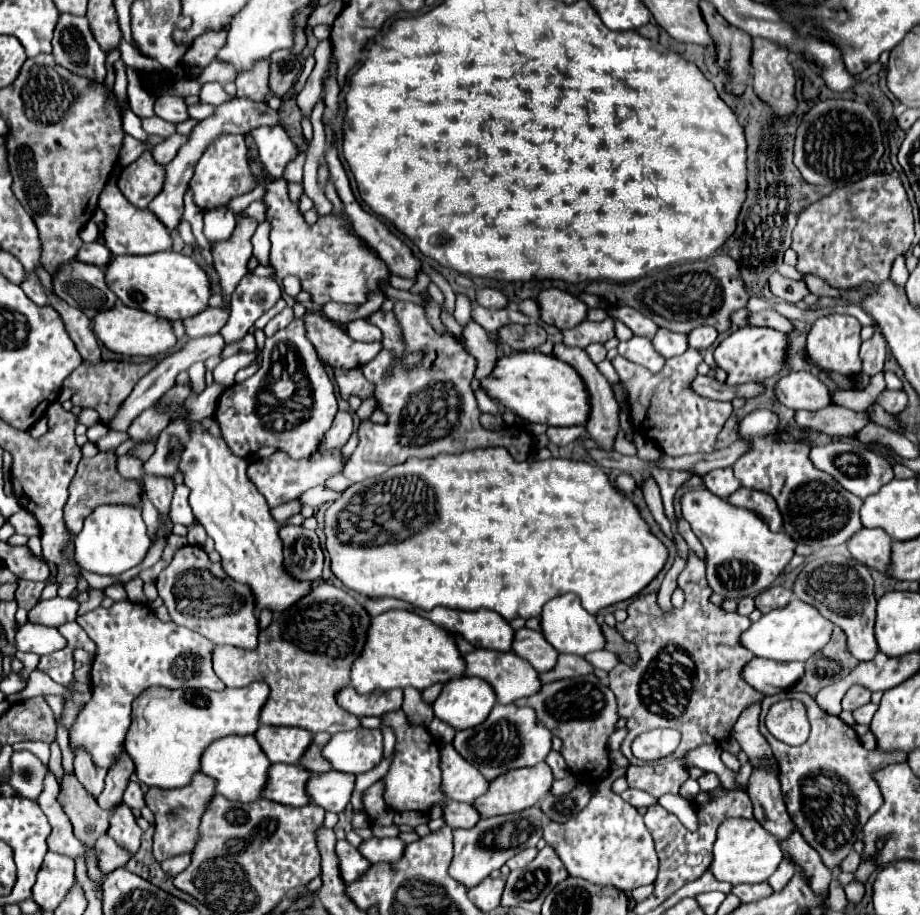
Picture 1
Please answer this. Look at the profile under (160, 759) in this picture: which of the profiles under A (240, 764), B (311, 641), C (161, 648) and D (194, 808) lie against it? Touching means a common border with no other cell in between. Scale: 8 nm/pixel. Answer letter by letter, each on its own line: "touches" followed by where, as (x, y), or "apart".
A: touches (219, 739)
B: touches (248, 685)
C: touches (183, 688)
D: touches (176, 787)

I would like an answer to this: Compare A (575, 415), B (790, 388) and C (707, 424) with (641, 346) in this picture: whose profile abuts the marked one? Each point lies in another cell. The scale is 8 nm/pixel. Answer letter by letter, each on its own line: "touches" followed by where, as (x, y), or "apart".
A: apart
B: apart
C: touches (642, 365)

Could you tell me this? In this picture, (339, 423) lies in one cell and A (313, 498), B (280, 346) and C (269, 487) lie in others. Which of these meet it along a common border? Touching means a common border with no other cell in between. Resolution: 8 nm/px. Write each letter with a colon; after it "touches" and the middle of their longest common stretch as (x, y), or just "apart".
A: apart
B: touches (329, 429)
C: touches (329, 448)

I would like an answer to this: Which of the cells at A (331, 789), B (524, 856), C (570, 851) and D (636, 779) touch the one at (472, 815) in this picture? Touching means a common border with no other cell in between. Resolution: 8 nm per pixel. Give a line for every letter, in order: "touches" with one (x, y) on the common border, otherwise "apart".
A: apart
B: apart
C: apart
D: apart

